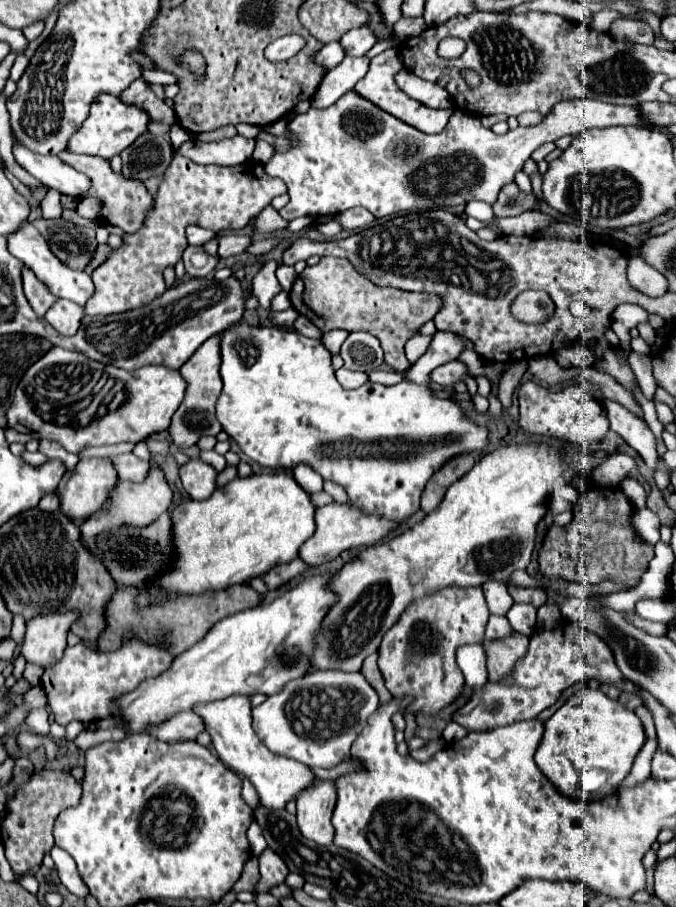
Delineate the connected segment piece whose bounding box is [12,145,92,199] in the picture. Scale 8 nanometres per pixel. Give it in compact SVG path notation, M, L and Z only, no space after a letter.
M20 145L12 147L16 161L46 187L60 191L62 195L70 195L74 199L82 199L86 191L90 191L92 181L86 173L74 169L72 165L60 161L58 157L44 157L38 153L30 153Z

